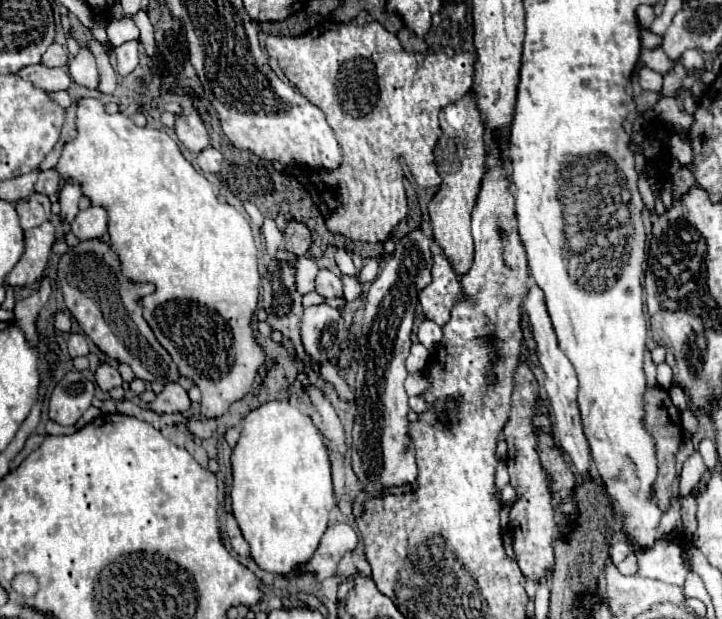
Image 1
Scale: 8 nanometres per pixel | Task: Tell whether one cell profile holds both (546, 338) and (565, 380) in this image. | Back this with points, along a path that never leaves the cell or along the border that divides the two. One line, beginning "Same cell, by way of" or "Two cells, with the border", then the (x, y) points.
Same cell, by way of (562, 371)

